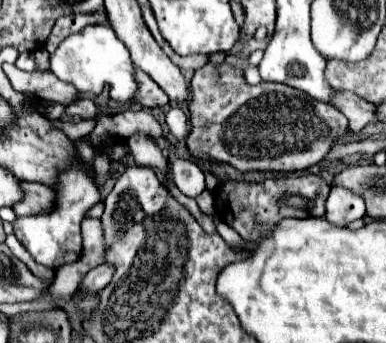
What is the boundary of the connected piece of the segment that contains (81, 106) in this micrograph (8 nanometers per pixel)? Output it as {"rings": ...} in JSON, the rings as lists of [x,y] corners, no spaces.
{"rings":[[[84,97],[82,101],[66,107],[66,115],[78,115],[82,119],[95,119],[98,115],[97,107],[92,99]]]}

